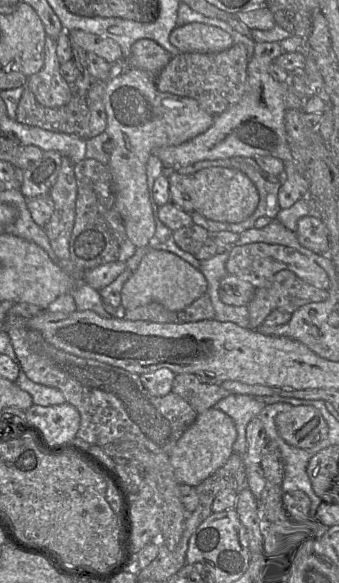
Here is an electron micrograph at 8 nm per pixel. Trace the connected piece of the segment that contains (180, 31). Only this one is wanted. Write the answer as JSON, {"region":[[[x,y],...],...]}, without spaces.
{"region":[[[197,22],[175,27],[169,41],[181,53],[217,53],[234,44],[230,34],[219,27]]]}

